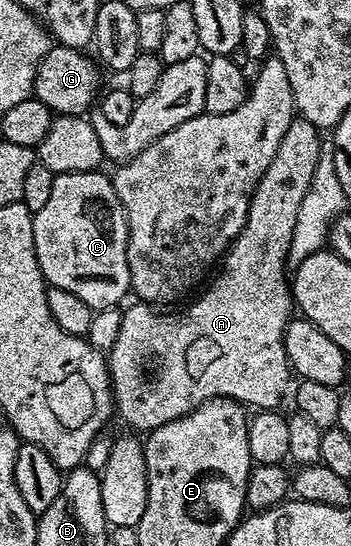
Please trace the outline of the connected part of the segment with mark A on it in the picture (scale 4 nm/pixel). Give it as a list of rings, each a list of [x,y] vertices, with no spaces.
[[[295,117],[290,122],[288,133],[284,133],[284,137],[280,137],[280,149],[276,149],[276,157],[272,157],[272,165],[268,165],[264,177],[260,177],[260,181],[256,185],[254,196],[248,209],[248,221],[244,221],[244,229],[240,229],[240,233],[234,238],[234,243],[230,250],[226,252],[221,260],[220,268],[222,267],[222,272],[218,276],[215,274],[209,280],[209,283],[211,282],[210,288],[187,311],[174,311],[171,315],[157,315],[154,312],[157,310],[151,304],[141,301],[134,301],[130,308],[125,308],[122,311],[120,333],[116,336],[116,345],[112,345],[112,349],[108,352],[108,366],[110,369],[112,407],[116,415],[119,415],[130,426],[127,428],[133,429],[138,433],[149,433],[156,430],[160,425],[168,425],[172,421],[184,417],[188,412],[197,409],[201,403],[207,403],[209,399],[235,399],[236,402],[250,409],[274,409],[279,406],[278,402],[285,395],[287,398],[288,392],[292,387],[292,382],[290,383],[292,372],[282,338],[286,332],[286,326],[290,324],[292,312],[295,310],[296,304],[292,294],[292,283],[288,278],[286,258],[288,257],[288,245],[292,245],[292,233],[296,229],[296,216],[300,214],[300,201],[304,201],[304,193],[308,193],[308,185],[312,185],[312,173],[316,173],[316,161],[320,161],[320,149],[324,139],[323,136],[320,137],[318,135],[321,135],[319,128],[313,127],[304,118]]]

